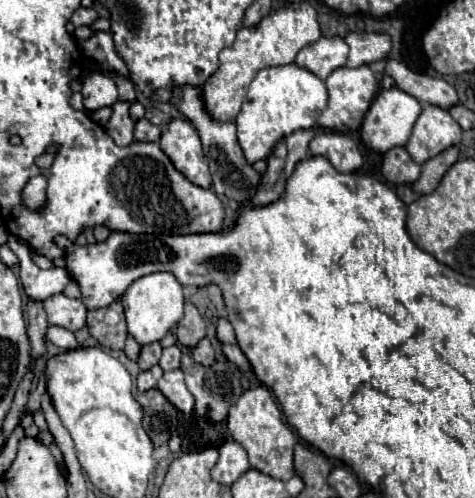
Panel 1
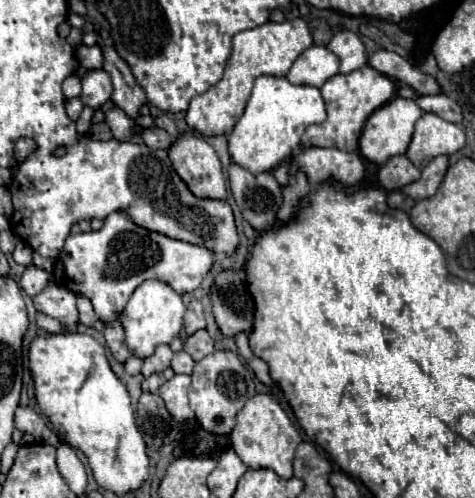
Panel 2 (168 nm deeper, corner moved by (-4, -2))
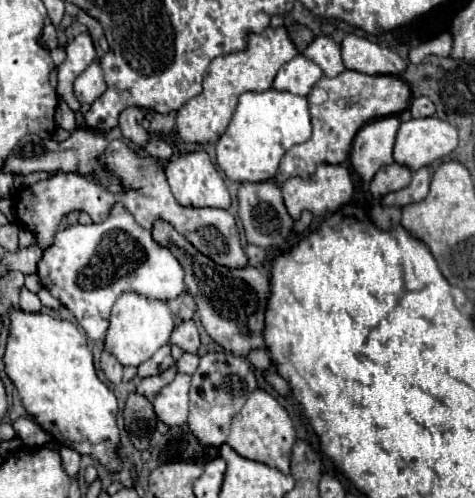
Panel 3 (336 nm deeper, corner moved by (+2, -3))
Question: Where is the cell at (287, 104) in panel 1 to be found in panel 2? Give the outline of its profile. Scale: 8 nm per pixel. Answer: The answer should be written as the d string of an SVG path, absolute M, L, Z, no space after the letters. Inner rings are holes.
M260 76L254 82L252 96L246 104L244 114L240 116L228 138L230 158L232 162L248 168L252 174L270 172L300 148L304 130L312 124L324 122L324 118L326 106L318 88L292 84L284 76Z

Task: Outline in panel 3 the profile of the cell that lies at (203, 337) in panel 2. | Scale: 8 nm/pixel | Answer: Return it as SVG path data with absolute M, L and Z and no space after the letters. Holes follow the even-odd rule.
M182 321L174 327L172 335L170 335L170 343L178 345L182 351L188 353L196 353L200 347L200 339L198 339L198 329L194 325L194 321Z

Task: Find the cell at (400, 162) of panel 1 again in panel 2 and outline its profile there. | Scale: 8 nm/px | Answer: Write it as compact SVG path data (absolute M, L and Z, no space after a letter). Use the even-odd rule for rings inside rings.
M392 156L378 172L380 186L386 190L402 190L416 178L420 178L420 170L406 156Z

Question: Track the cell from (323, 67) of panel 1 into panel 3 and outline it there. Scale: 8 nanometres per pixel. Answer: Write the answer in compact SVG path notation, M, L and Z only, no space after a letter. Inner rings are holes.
M296 55L292 61L280 67L272 87L276 91L290 91L294 95L306 97L320 77L322 69L314 61L306 59L304 55Z

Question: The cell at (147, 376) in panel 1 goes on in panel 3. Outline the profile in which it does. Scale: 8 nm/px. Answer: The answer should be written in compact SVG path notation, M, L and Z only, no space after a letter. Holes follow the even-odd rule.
M154 375L154 377L146 377L146 379L142 379L140 381L140 385L138 385L138 393L140 395L144 395L146 399L154 399L156 395L158 395L158 391L164 387L164 379L160 377L160 375Z

